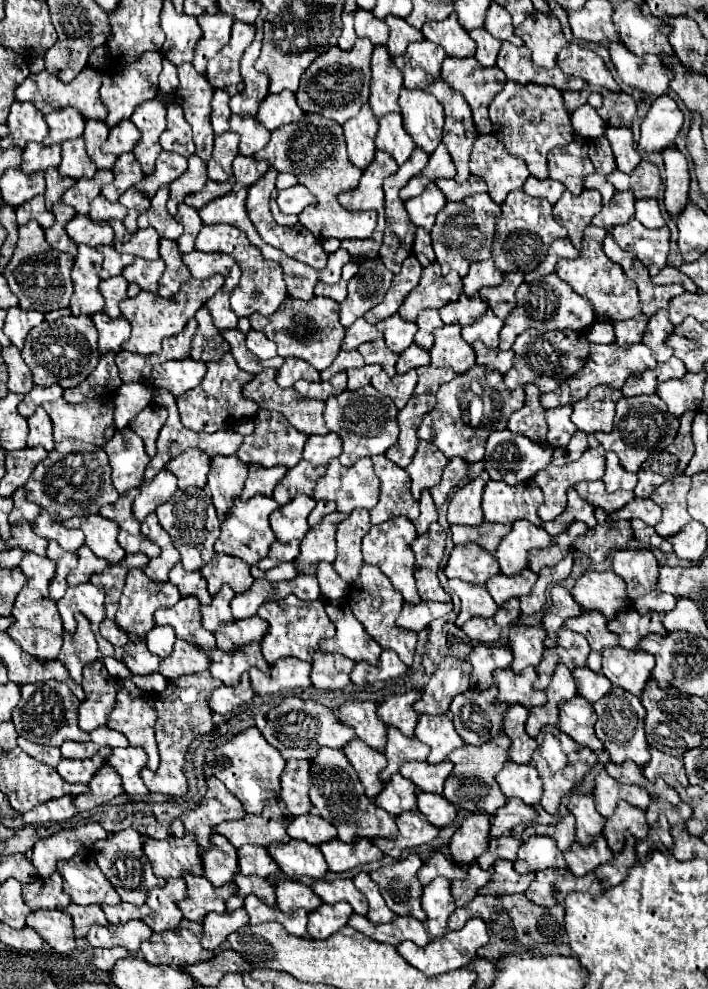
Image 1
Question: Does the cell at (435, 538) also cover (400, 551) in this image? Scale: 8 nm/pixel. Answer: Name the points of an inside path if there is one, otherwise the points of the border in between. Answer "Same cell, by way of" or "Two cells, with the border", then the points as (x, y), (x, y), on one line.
Two cells, with the border (417, 536), (417, 539), (411, 544), (411, 548), (415, 555), (413, 574), (419, 596), (421, 597), (421, 601)

